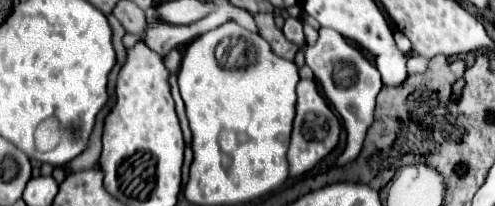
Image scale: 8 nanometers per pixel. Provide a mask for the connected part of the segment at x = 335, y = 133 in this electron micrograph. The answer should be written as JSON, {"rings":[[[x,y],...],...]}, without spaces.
{"rings":[[[299,80],[297,84],[297,116],[293,124],[291,134],[291,146],[287,152],[289,160],[289,174],[301,176],[307,170],[311,170],[315,164],[319,164],[337,144],[341,136],[341,122],[325,102],[325,98],[319,94],[319,88],[315,80]]]}

